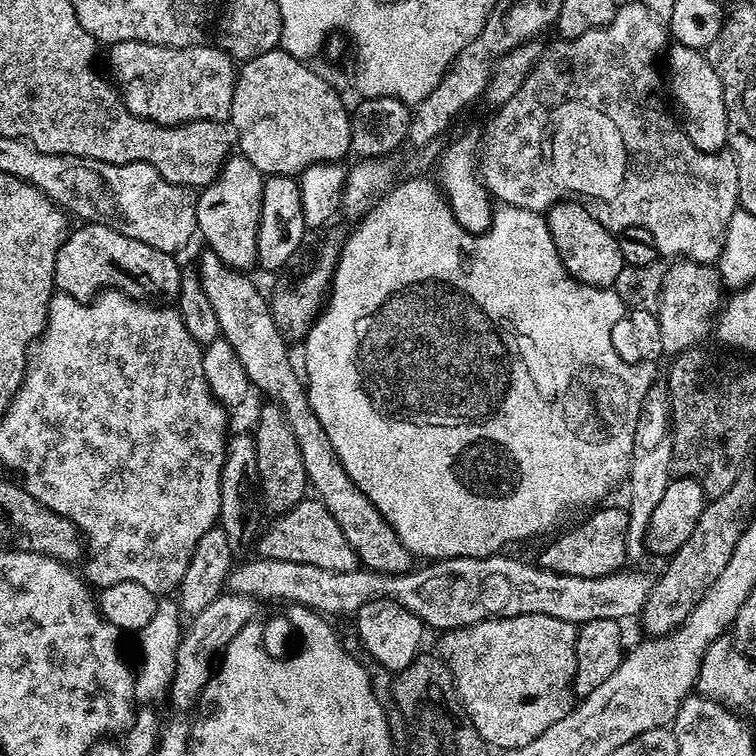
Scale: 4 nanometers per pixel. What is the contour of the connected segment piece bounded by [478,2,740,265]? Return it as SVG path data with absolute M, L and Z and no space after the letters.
M638 2L632 4L621 3L616 9L616 17L604 28L590 30L573 40L555 41L556 45L543 53L540 60L533 66L521 89L504 105L497 107L492 112L492 121L484 132L484 144L478 148L478 175L484 182L484 187L489 193L497 196L500 204L509 204L525 208L531 212L547 213L562 200L575 200L582 205L602 226L606 226L609 232L619 234L630 226L642 226L654 234L654 242L658 242L658 250L661 257L683 258L694 260L702 264L715 265L719 261L724 243L726 242L726 230L733 214L738 210L740 199L740 187L738 186L738 166L736 157L727 151L703 152L686 138L683 128L680 127L677 117L671 111L664 109L664 100L660 97L662 92L662 68L656 63L661 63L666 52L666 45L670 36L662 23L661 17L655 16L646 6Z

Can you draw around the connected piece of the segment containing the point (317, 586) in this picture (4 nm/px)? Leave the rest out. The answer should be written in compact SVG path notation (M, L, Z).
M497 554L495 556L487 557L472 557L472 556L459 556L458 559L446 559L440 561L433 561L432 563L426 564L426 567L414 571L409 570L402 575L386 575L384 572L374 572L365 568L357 568L352 572L338 572L330 570L322 570L320 566L307 565L306 563L300 562L289 562L281 559L272 559L272 602L282 602L282 600L288 600L290 604L301 604L304 607L311 608L313 611L318 611L322 614L348 614L355 613L355 611L362 607L366 602L370 600L396 600L404 609L410 610L411 613L415 614L423 623L432 629L438 628L440 632L453 631L457 628L472 627L474 624L488 619L496 619L498 616L502 617L516 617L522 614L530 613L546 613L550 617L562 618L563 621L569 621L574 625L582 625L586 621L597 621L598 618L606 618L607 620L618 620L625 621L626 618L637 617L640 612L643 611L645 606L646 598L652 592L652 586L654 583L653 577L648 576L644 572L638 572L636 568L628 568L618 572L612 572L610 575L599 576L598 578L576 578L573 575L558 575L556 572L546 571L539 565L526 564L512 558L504 557L504 554Z

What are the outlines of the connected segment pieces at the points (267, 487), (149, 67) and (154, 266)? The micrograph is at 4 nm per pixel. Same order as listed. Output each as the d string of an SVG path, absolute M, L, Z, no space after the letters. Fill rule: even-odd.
M268 402L261 410L260 417L256 420L254 435L258 454L258 492L262 497L263 507L267 511L269 508L272 514L286 513L305 499L310 485L306 466L302 466L302 450L298 450L294 430L290 430L279 404Z
M137 40L111 45L107 49L108 64L112 67L110 76L124 97L124 105L134 115L141 116L143 120L152 120L155 124L188 124L192 120L227 121L232 115L238 64L221 47L204 47L167 48L161 44L147 44Z
M84 222L79 226L65 235L56 255L54 278L59 291L87 301L95 300L105 290L115 290L153 306L177 303L182 268L176 265L173 253L154 250L154 246L146 246L146 242L138 242L104 222Z

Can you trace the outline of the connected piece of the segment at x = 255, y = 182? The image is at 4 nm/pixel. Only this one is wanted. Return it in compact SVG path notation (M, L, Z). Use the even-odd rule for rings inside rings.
M229 155L224 161L216 181L209 184L196 196L196 226L199 235L204 235L207 247L224 264L237 270L248 270L256 264L258 250L258 222L262 210L262 186L265 175L256 169L247 156Z

